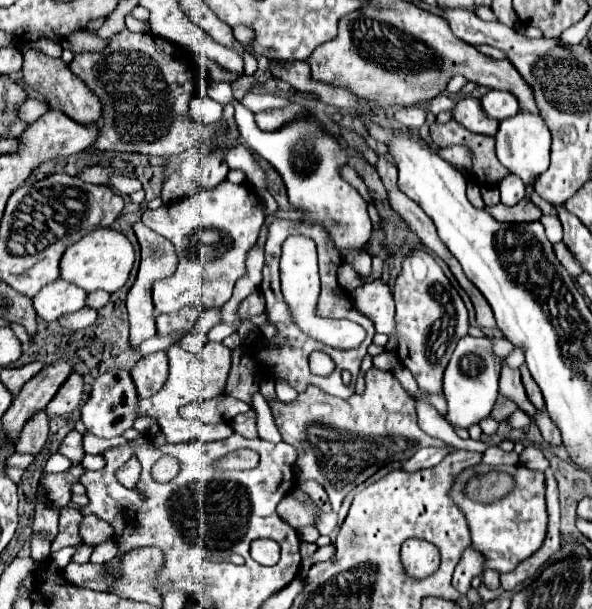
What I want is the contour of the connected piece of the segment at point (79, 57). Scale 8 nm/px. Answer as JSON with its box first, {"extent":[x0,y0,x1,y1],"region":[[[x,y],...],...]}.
{"extent":[71,28,225,156],"region":[[[127,28],[111,38],[109,46],[95,54],[75,54],[71,62],[71,70],[83,82],[91,86],[91,90],[99,96],[103,104],[103,114],[97,122],[97,140],[87,148],[87,152],[127,152],[127,154],[143,154],[143,156],[171,156],[181,154],[191,146],[201,142],[213,144],[225,138],[225,130],[221,124],[201,126],[197,122],[189,122],[189,98],[199,92],[199,70],[191,58],[191,66],[187,66],[187,50],[165,42],[153,34],[129,32]]]}

